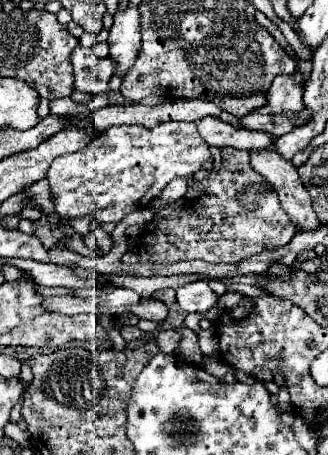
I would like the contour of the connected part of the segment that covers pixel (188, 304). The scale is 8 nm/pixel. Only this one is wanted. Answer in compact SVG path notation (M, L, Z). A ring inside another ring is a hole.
M192 281L176 289L176 299L184 311L208 311L216 305L218 295L208 287L206 281Z

